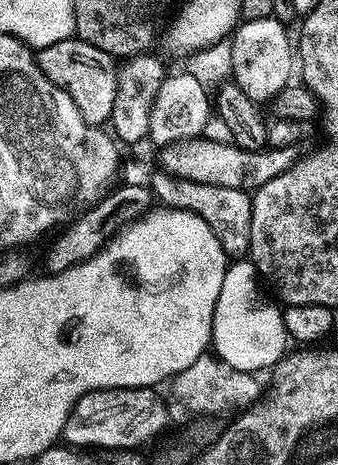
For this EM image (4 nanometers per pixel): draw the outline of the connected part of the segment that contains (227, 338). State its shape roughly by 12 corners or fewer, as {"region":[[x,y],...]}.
{"region":[[226,269],[212,348],[258,374],[283,359],[288,337],[258,271]]}

